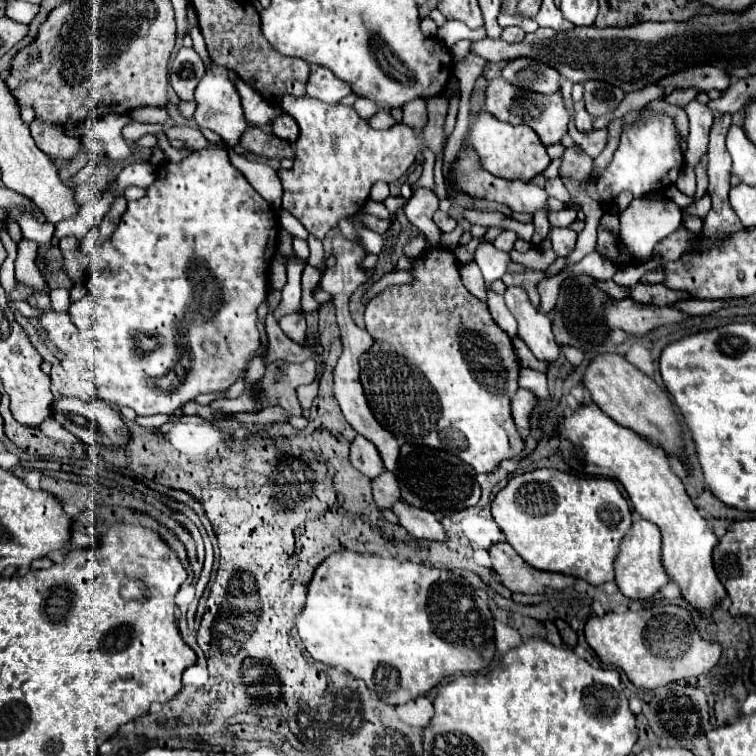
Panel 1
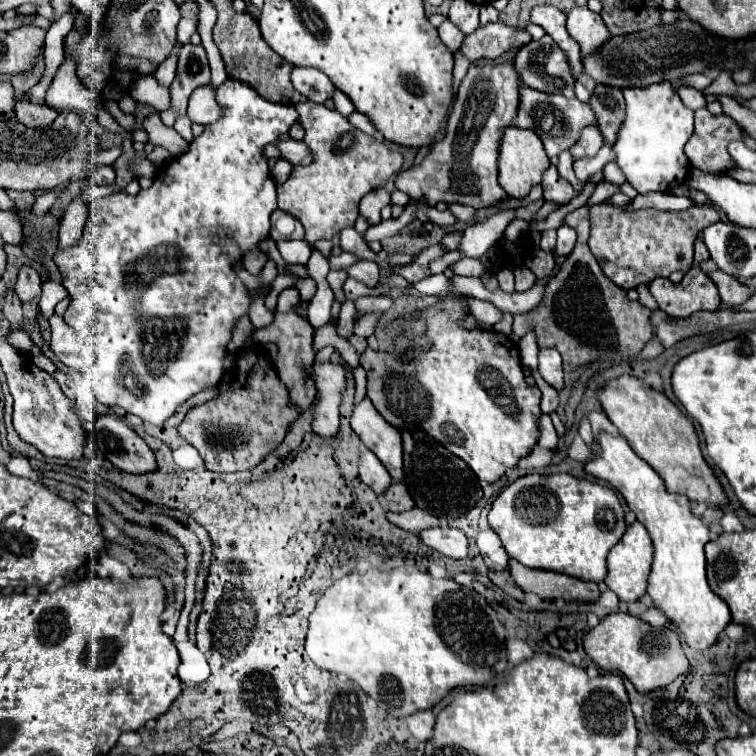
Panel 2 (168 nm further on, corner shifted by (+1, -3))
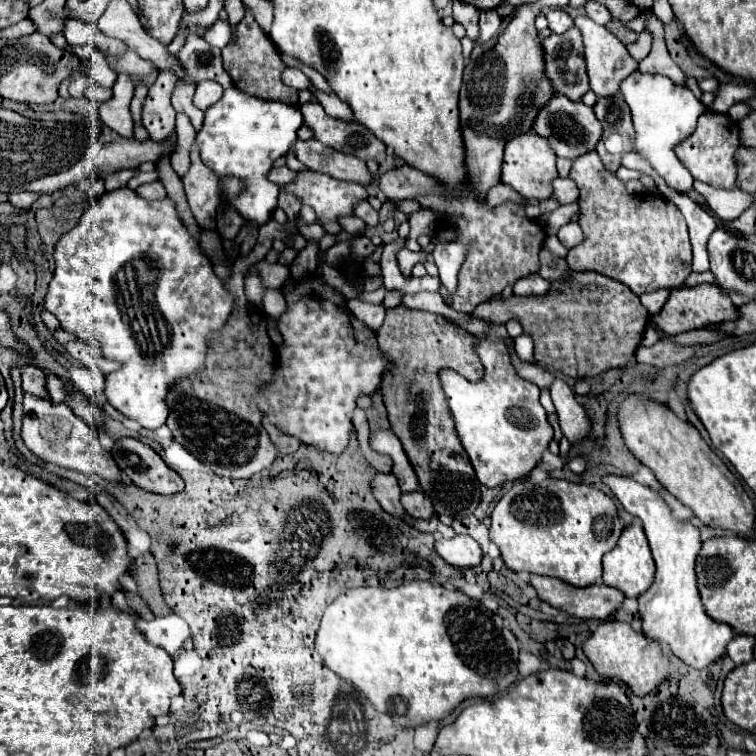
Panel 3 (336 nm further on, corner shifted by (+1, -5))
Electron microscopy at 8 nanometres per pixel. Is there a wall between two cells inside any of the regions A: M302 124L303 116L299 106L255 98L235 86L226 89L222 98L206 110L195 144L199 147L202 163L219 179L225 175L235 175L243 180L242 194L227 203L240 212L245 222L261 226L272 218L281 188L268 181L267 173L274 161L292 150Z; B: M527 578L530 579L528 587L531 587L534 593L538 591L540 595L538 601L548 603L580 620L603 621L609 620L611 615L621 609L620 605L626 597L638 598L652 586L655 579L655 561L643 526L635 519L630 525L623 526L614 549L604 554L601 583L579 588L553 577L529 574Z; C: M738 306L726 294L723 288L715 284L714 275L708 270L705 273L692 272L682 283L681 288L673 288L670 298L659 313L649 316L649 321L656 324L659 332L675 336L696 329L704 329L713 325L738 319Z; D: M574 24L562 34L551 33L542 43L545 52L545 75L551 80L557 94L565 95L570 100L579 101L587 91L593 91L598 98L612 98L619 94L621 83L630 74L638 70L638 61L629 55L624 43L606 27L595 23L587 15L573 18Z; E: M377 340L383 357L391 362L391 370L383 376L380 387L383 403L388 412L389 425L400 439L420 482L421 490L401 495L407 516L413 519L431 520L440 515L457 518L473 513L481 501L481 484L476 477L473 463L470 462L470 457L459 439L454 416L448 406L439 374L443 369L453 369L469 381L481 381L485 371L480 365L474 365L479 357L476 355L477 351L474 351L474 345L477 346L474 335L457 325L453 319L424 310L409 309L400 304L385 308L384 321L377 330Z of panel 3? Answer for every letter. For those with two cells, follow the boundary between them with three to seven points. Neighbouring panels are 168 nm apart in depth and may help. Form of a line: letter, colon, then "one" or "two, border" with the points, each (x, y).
A: one
B: two, border (601, 583), (617, 588), (625, 597)
C: two, border (714, 284), (711, 282), (701, 282), (692, 286), (681, 287)
D: two, border (575, 23), (582, 37), (586, 74), (591, 90)
E: two, border (421, 490), (429, 496), (437, 516)

